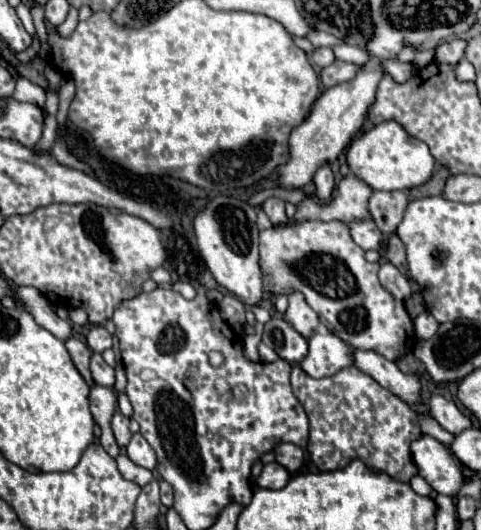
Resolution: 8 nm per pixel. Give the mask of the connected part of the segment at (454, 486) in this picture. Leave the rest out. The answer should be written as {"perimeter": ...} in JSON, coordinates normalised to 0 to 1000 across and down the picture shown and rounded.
{"perimeter":[[[875,821],[854,836],[854,858],[871,896],[917,934],[946,938],[963,915],[963,892],[921,836]]]}

